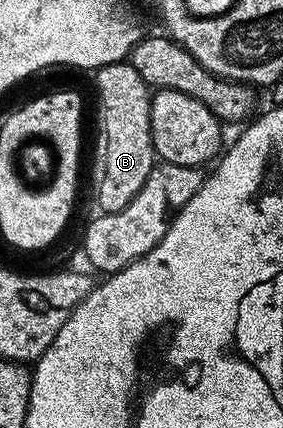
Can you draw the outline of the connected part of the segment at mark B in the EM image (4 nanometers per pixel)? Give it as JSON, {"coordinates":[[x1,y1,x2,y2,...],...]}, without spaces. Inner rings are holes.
{"coordinates":[[122,60,100,67,97,74,97,139,93,142,93,194,97,197,97,210,114,214,131,200,143,188,147,176,151,176,155,165,153,141,151,140,151,108,149,99,151,87,135,72,132,61]]}

